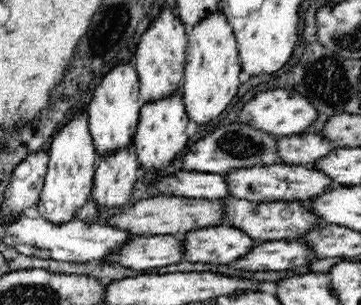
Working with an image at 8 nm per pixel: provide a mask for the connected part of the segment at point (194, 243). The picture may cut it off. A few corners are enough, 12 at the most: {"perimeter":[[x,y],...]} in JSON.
{"perimeter":[[228,225],[181,237],[185,260],[232,264],[258,244]]}

